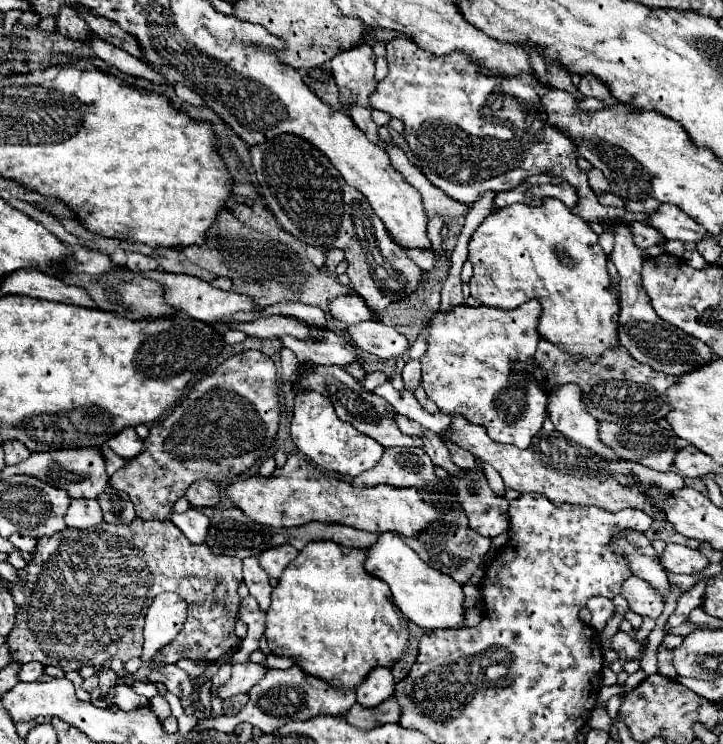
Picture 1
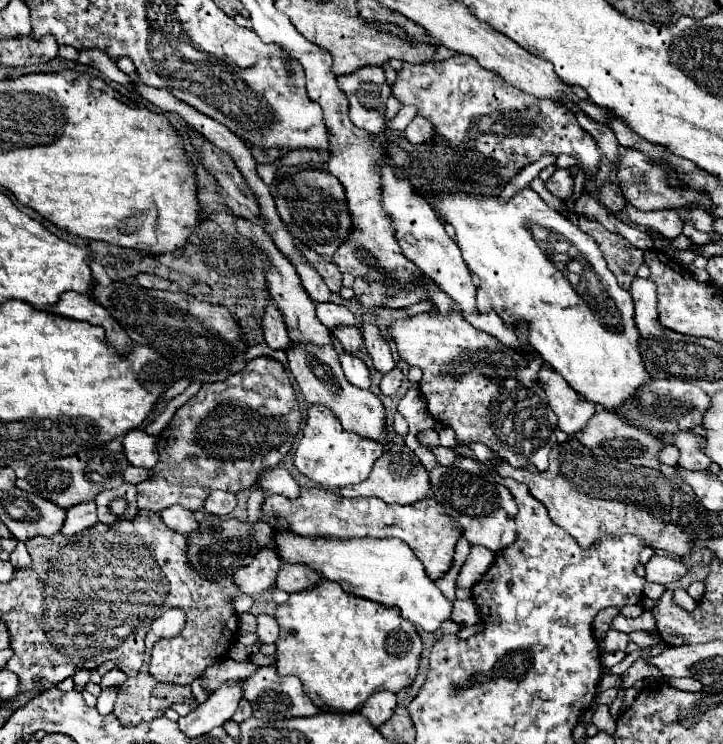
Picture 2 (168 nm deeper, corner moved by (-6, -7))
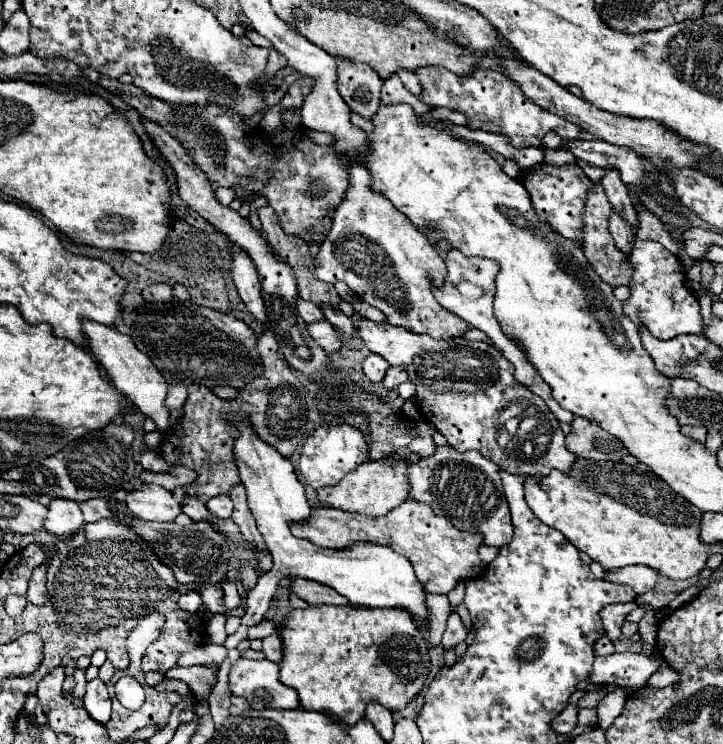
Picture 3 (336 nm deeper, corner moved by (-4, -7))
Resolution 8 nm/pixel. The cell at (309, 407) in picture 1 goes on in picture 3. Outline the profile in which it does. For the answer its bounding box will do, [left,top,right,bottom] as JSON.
[299,424,369,488]

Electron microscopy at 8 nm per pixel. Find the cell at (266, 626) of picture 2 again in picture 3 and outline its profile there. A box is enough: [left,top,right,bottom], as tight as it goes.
[263,634,283,662]

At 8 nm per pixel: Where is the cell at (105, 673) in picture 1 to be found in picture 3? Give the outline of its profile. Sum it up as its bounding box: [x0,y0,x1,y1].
[83,678,111,724]

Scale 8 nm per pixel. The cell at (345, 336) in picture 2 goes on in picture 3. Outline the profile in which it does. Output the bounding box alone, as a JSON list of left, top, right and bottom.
[307,320,343,352]

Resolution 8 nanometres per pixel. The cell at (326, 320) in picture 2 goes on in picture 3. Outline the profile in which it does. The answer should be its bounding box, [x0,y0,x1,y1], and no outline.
[297,300,325,324]

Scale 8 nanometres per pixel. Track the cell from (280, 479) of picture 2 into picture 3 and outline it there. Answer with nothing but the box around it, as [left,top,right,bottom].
[224,424,429,649]

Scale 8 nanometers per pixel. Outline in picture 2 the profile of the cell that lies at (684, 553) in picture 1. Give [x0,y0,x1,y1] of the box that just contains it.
[645,554,685,584]

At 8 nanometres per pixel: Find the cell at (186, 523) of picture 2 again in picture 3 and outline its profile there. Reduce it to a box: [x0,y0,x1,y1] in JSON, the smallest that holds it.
[127,484,183,522]

